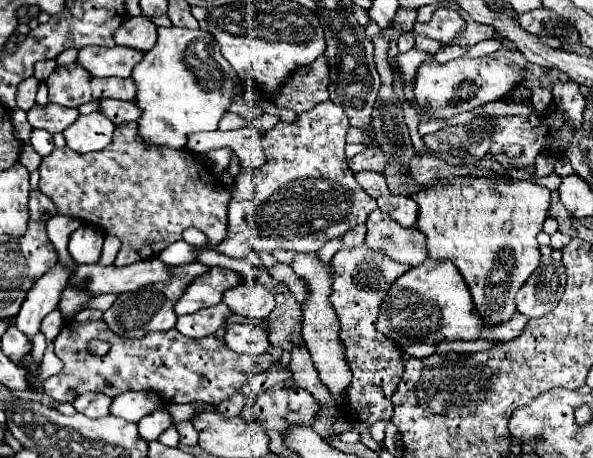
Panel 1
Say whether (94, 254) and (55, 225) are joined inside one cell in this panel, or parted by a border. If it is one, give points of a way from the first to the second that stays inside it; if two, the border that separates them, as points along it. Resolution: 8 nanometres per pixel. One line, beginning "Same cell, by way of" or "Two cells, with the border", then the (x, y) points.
Two cells, with the border (78, 264), (70, 255), (68, 243), (70, 235), (86, 223)

